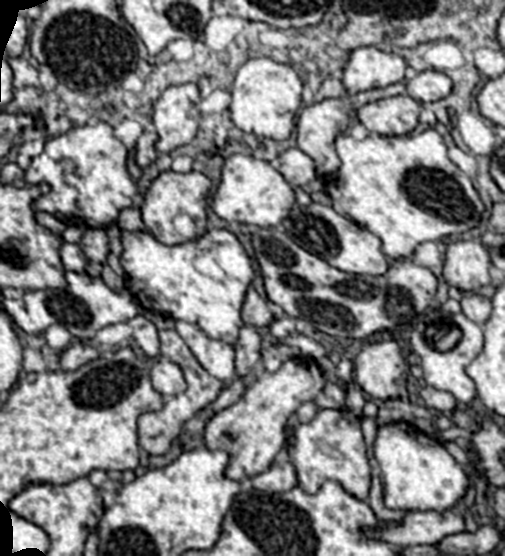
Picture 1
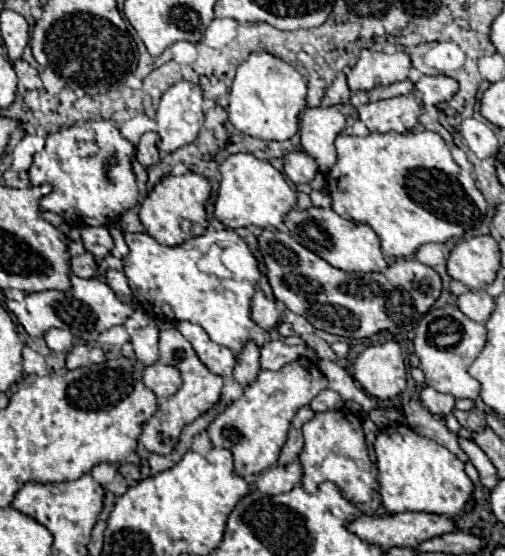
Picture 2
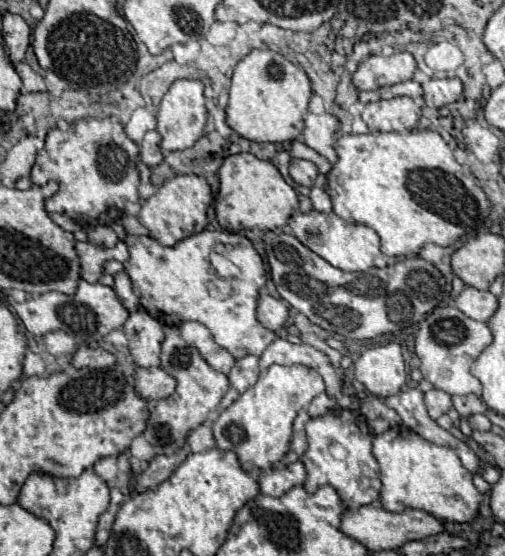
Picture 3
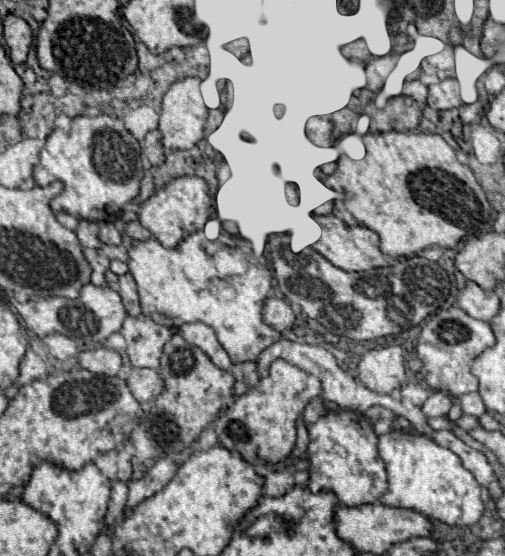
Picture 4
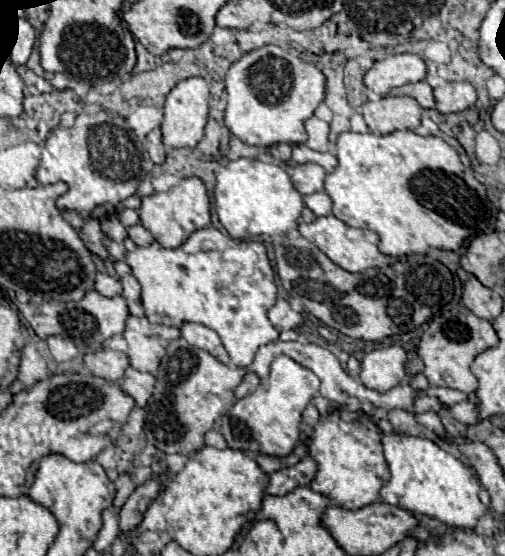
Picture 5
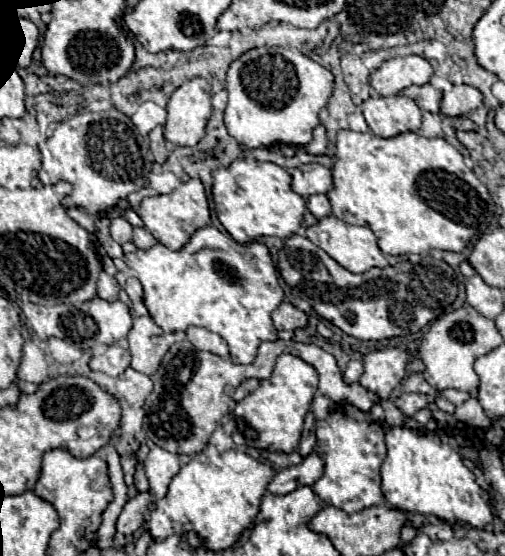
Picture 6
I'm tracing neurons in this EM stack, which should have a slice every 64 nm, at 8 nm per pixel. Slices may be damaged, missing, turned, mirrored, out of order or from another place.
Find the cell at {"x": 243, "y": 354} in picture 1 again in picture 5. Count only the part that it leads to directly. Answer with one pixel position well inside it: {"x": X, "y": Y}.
{"x": 250, "y": 383}

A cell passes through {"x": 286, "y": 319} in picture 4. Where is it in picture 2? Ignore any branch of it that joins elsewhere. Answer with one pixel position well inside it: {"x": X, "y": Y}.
{"x": 264, "y": 312}

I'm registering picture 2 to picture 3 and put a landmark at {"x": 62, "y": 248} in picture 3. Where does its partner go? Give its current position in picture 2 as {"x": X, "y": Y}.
{"x": 62, "y": 248}

